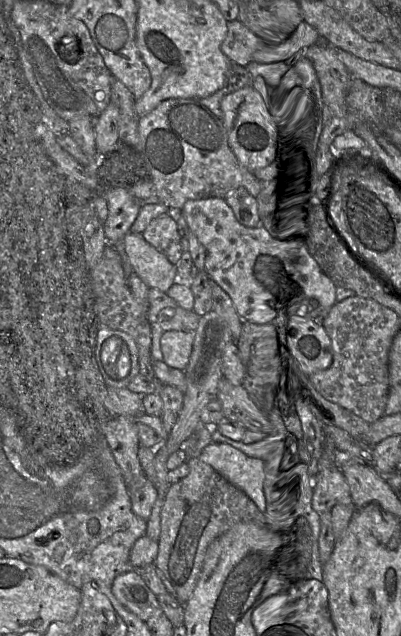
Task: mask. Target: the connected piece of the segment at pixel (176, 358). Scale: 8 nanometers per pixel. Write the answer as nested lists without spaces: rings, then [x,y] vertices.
[[[164,331],[161,340],[162,360],[180,370],[187,368],[192,353],[194,331]]]

